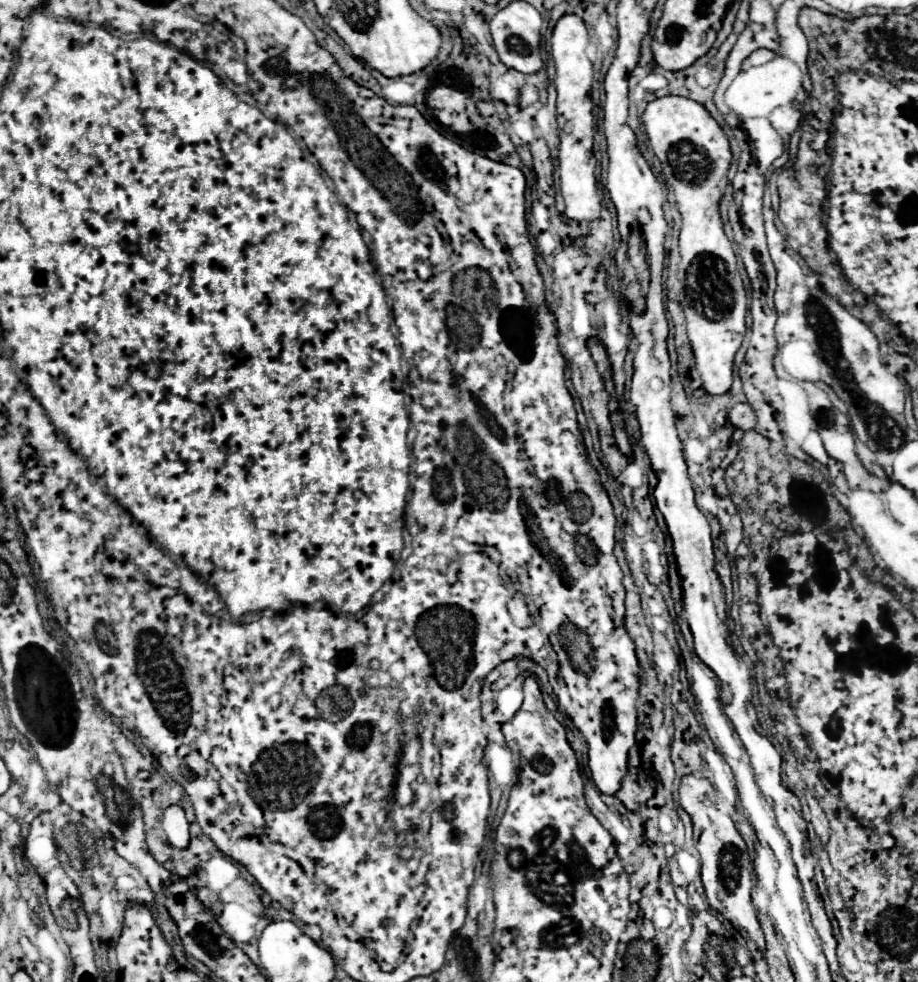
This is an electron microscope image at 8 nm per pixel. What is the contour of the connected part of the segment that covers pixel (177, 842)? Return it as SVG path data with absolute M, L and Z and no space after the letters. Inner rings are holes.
M167 807L163 811L163 831L173 847L187 849L187 845L189 845L189 821L185 819L183 807Z

